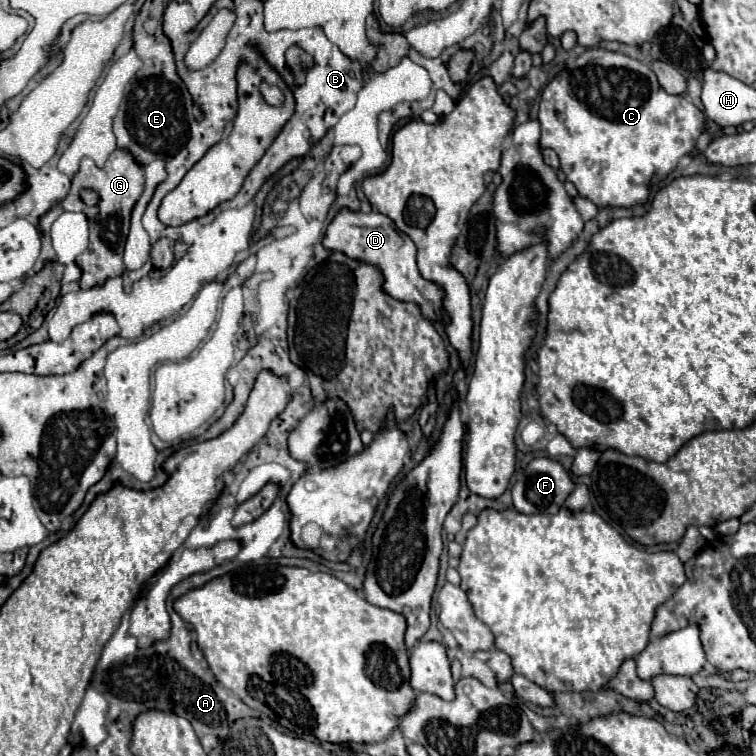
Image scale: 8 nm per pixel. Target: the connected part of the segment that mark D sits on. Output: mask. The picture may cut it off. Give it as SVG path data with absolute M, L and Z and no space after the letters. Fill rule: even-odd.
M341 208L339 214L327 226L323 246L329 250L345 252L345 254L349 254L349 258L357 258L361 262L379 266L385 276L387 294L391 294L397 300L417 302L429 320L441 318L443 292L433 282L427 282L421 278L421 274L417 270L417 262L415 262L417 248L415 248L413 240L407 234L401 234L385 214L381 214L377 210L365 214L365 212L353 212L349 208Z

